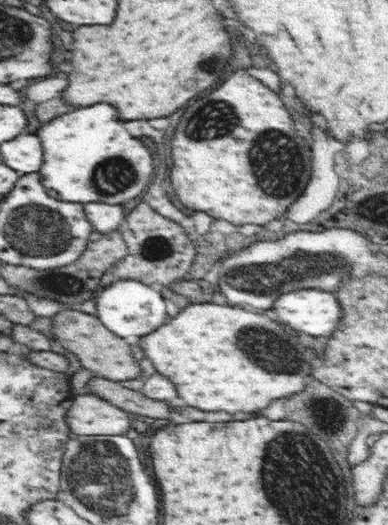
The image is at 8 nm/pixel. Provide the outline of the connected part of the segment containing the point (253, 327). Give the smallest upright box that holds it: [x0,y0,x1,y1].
[140,301,320,415]

